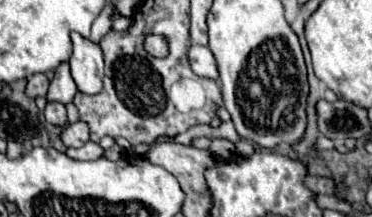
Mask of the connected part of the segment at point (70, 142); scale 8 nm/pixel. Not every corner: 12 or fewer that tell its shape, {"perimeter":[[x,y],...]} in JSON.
{"perimeter":[[87,123],[67,125],[61,139],[67,147],[81,147],[89,141]]}

